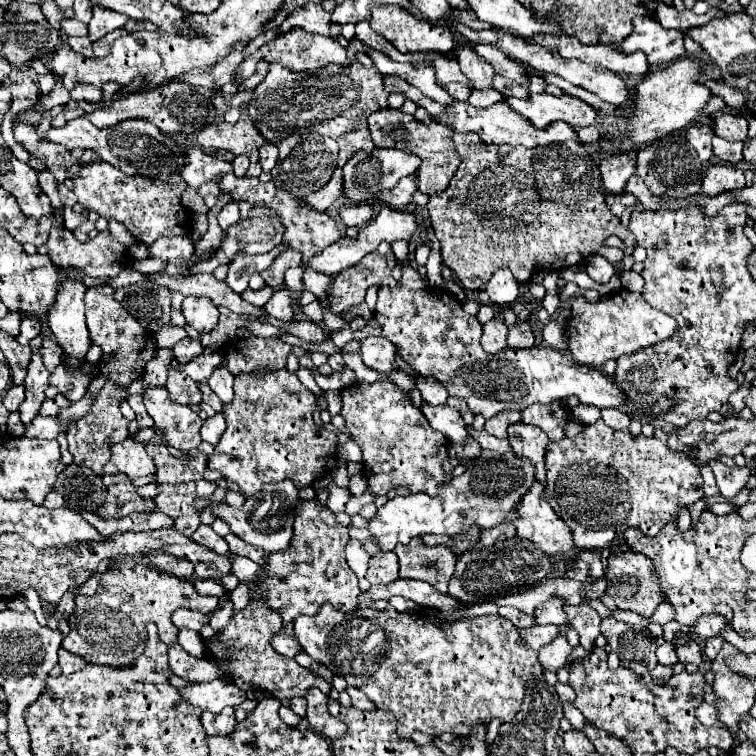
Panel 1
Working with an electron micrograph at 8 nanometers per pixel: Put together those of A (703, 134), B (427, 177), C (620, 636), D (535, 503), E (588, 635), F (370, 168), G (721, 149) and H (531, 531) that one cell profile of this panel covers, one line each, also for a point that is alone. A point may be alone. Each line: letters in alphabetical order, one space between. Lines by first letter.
A
B
C
D H
E
F
G

